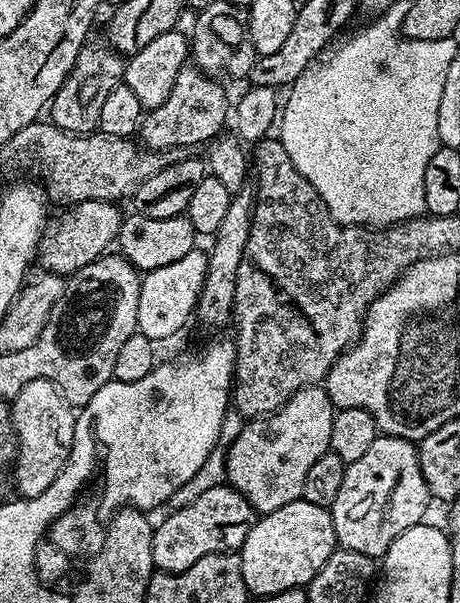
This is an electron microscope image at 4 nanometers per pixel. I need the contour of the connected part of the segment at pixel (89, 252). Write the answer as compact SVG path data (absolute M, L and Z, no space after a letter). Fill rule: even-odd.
M82 200L67 207L58 217L47 223L42 240L38 243L37 263L43 264L46 272L55 272L57 276L69 277L70 273L88 266L107 251L106 248L118 239L123 213L118 213L119 205L109 200Z

